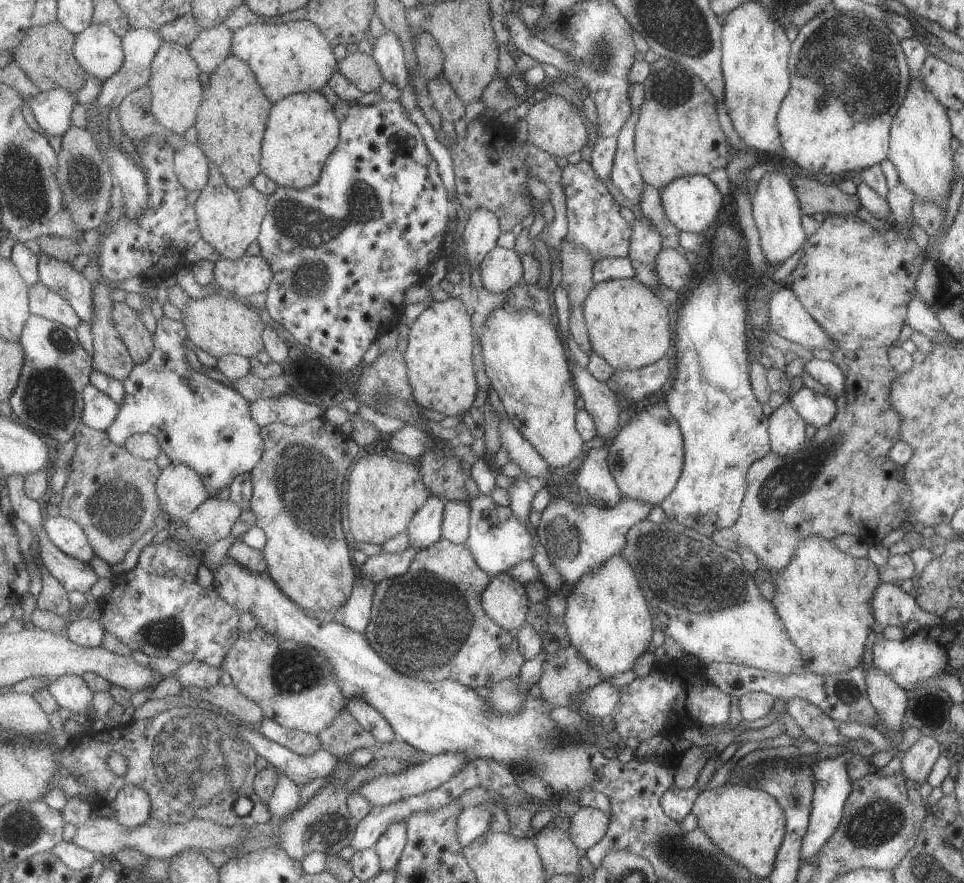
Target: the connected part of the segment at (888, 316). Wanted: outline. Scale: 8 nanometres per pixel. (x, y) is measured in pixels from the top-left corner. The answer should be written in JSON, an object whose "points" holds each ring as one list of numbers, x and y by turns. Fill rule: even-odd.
{"points":[[854,213,849,215,827,214,822,217,822,221,815,232,807,237,802,244,802,252,797,265,790,272,788,285,793,291,793,294,797,297,797,300,799,300,803,308,807,311,807,314,810,314,817,321,817,324,831,337,831,340,836,344,836,348,843,349,847,352,879,347,885,349,897,340,897,336,899,336,899,332,901,332,901,326,905,323,908,302,911,300,912,293,915,292,913,284,915,284,915,278,917,278,920,266,925,258,926,254,922,252,907,233,898,232,896,234,888,234,875,230,867,222,859,219]]}

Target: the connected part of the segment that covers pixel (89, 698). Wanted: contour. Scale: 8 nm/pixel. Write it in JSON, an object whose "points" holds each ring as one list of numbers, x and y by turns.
{"points":[[65,675,52,678,47,687,61,708,67,707,81,714,92,705,94,692,81,675]]}

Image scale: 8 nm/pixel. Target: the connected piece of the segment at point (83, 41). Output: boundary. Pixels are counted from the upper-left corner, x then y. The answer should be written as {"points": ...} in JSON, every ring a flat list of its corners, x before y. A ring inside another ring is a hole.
{"points":[[95,22,78,35,74,53,89,75,104,80,117,74,125,62,121,37,109,25]]}

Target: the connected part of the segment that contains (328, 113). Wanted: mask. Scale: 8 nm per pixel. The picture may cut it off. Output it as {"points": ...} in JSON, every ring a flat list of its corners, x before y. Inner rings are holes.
{"points":[[320,91,295,93,274,103,262,144,262,172,281,187,304,189,322,178,327,159,340,141,335,106]]}

